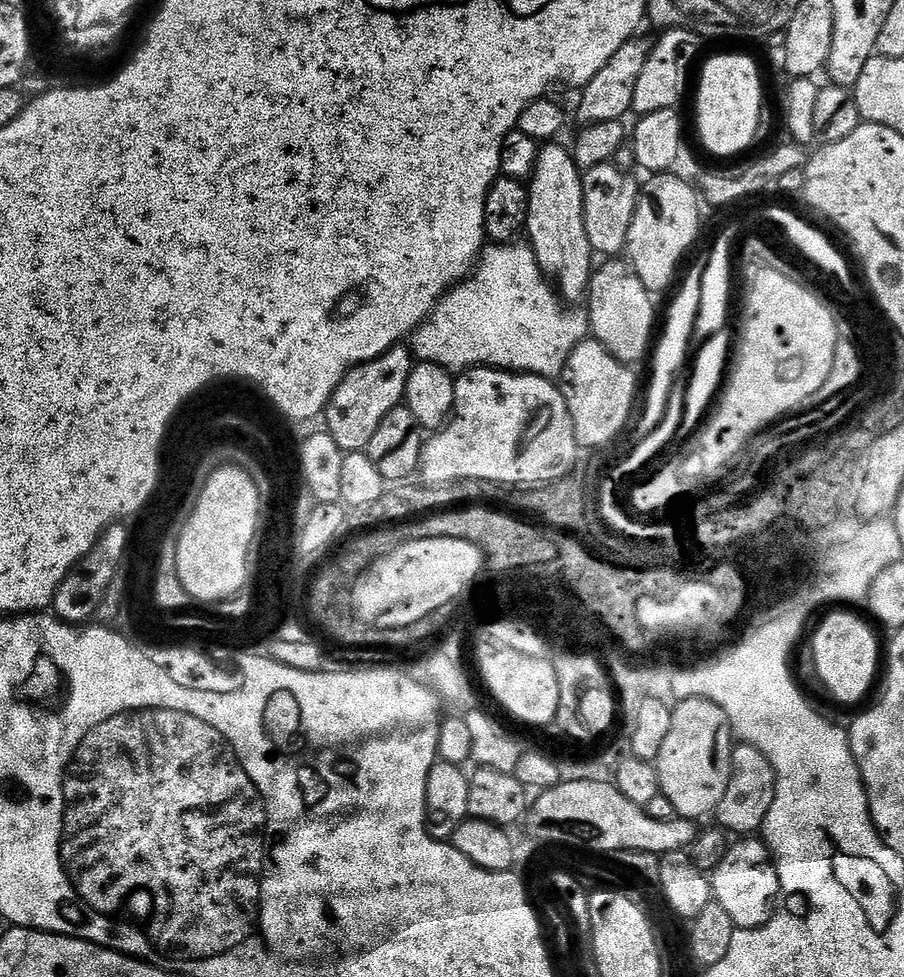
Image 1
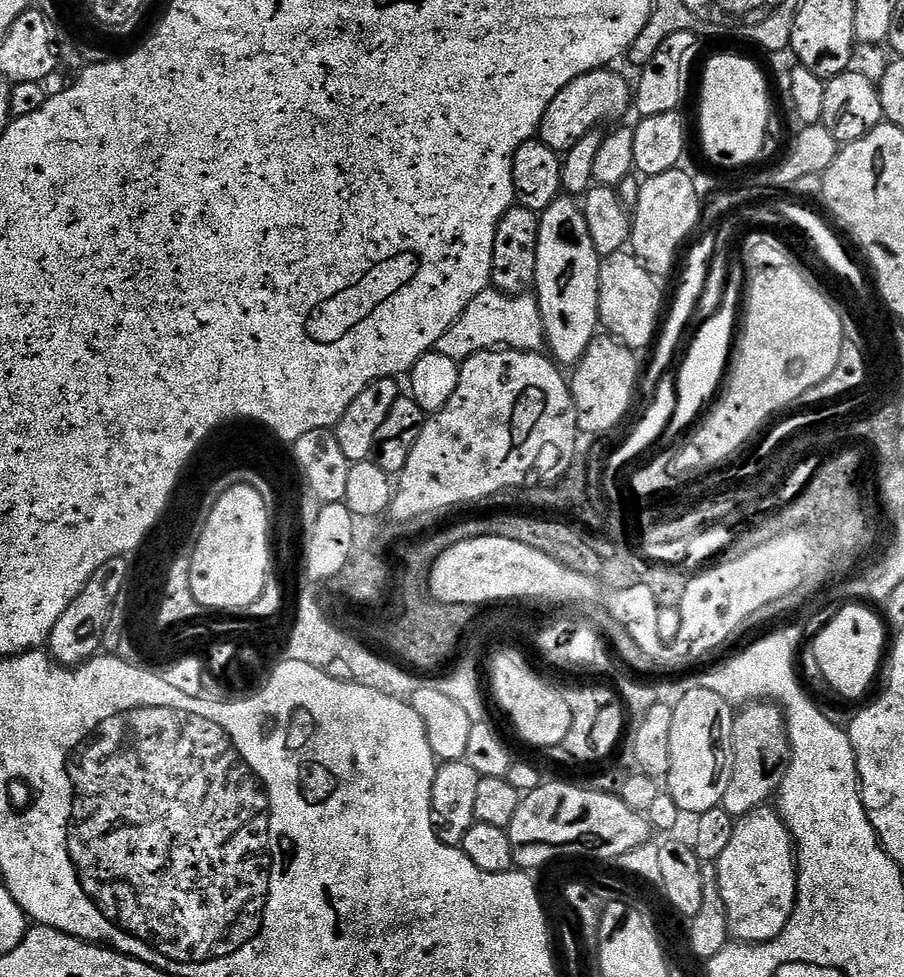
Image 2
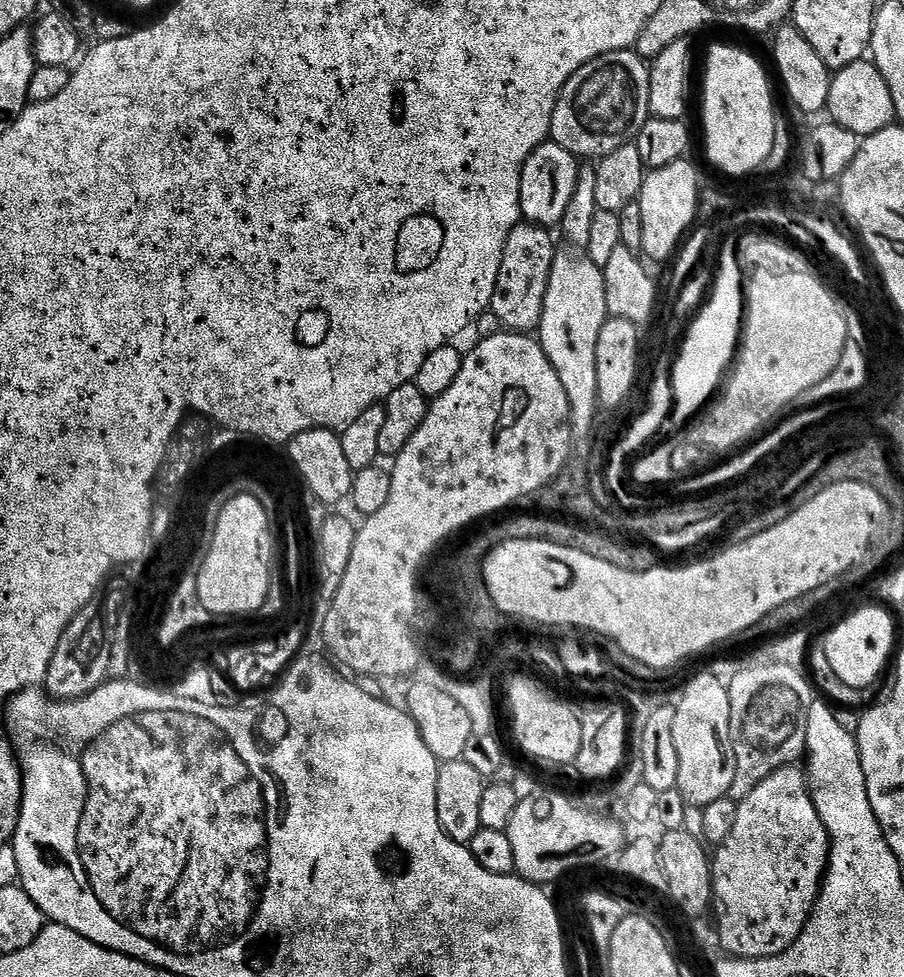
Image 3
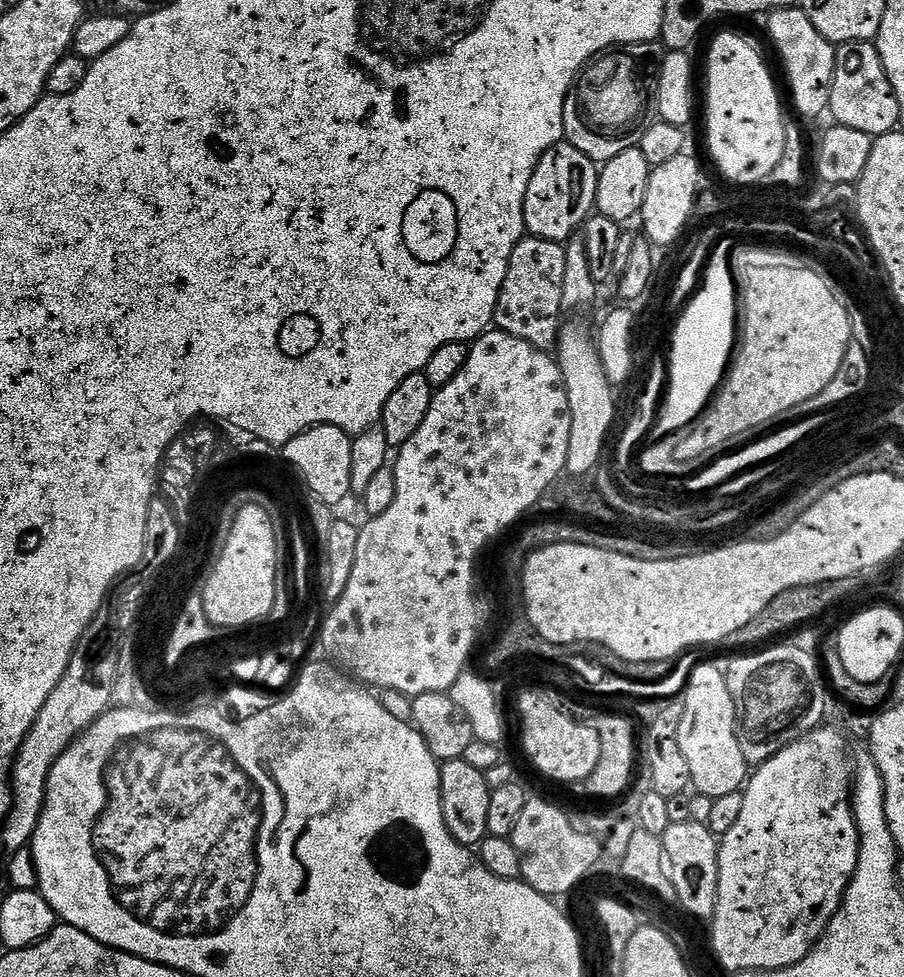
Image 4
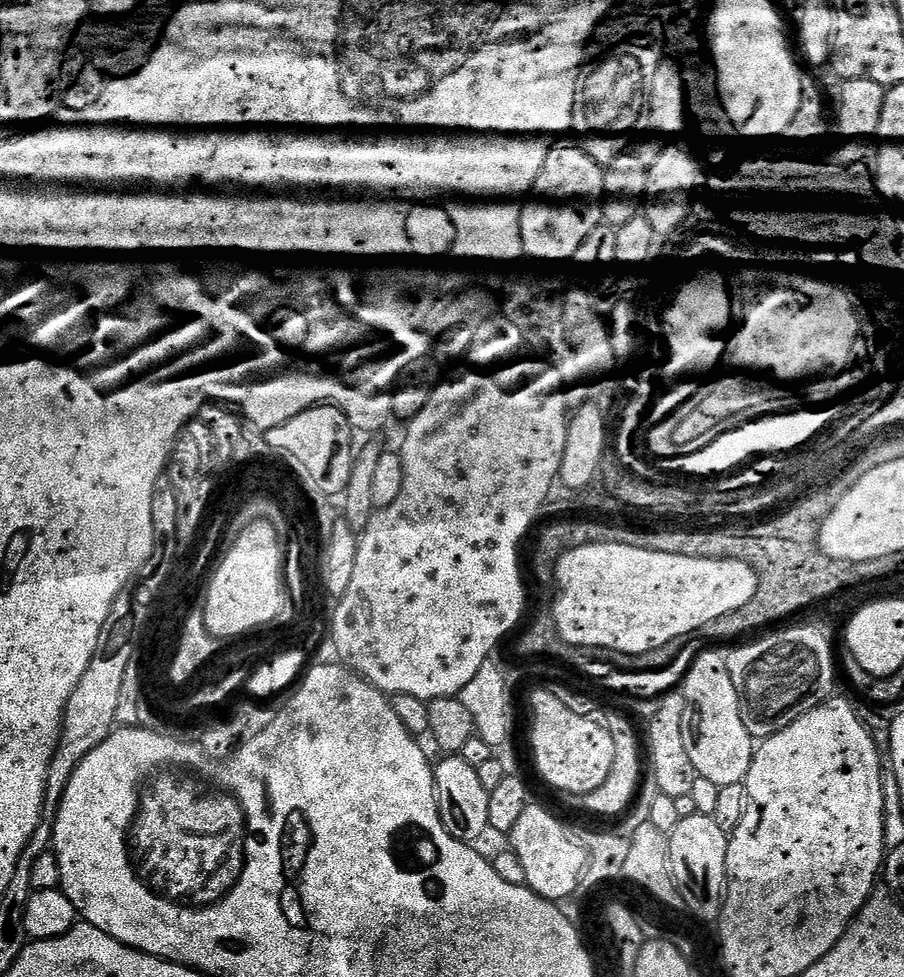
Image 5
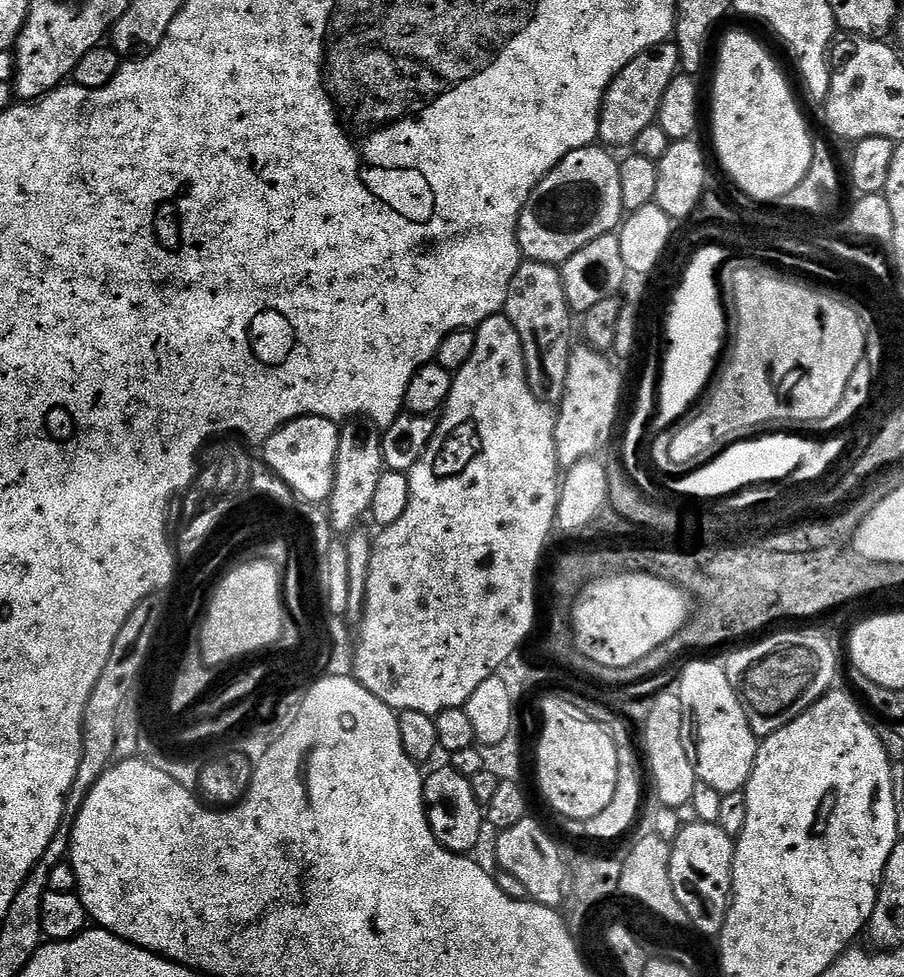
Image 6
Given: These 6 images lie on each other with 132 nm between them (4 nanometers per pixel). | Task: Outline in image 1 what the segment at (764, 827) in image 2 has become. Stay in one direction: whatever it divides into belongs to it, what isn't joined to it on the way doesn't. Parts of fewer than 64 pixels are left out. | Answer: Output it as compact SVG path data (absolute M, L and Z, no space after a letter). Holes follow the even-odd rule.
M740 838L729 847L726 858L710 873L714 900L729 915L733 929L761 928L774 911L780 883L768 850L760 838Z

